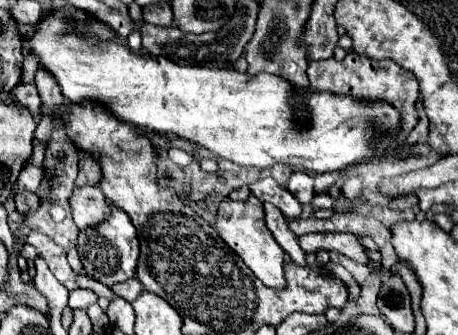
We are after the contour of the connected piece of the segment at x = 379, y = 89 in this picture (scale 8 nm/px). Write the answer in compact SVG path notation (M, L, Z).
M347 53L347 57L343 61L335 61L325 59L325 61L309 61L307 67L307 75L309 75L309 85L313 87L313 91L331 91L331 93L349 93L361 99L387 99L389 103L393 103L401 115L401 135L399 139L403 141L409 131L415 127L417 123L417 111L415 111L415 101L419 95L419 85L413 73L405 71L403 67L397 67L397 63L389 61L389 59L369 59L367 55L357 55L357 53Z

